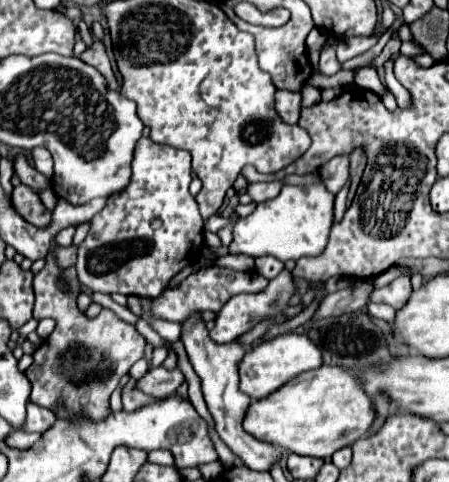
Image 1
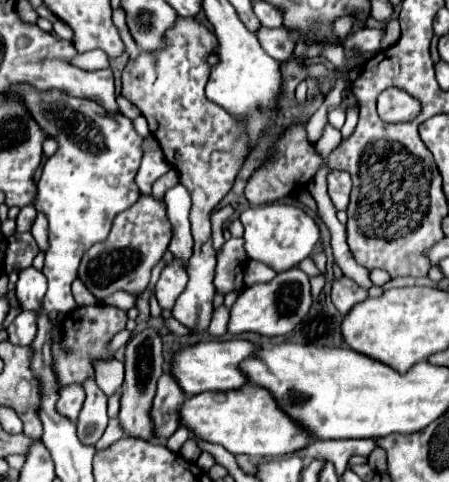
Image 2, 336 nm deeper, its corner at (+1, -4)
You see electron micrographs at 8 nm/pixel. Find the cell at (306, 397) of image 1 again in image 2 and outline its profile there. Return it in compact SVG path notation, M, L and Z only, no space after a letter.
M244 384L238 390L200 392L190 396L180 406L180 424L196 438L210 444L224 446L230 454L246 456L286 456L312 442L308 432L300 432L292 420L280 414L272 396L264 388Z

